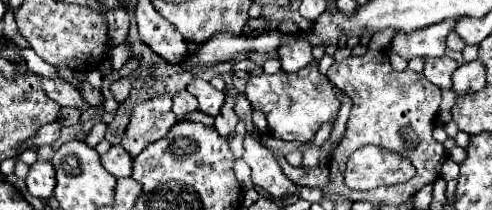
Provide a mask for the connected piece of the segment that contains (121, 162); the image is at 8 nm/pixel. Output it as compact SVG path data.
M112 146L106 154L100 156L102 158L102 164L104 168L116 176L116 178L126 178L126 176L132 176L132 158L130 154L120 146Z

